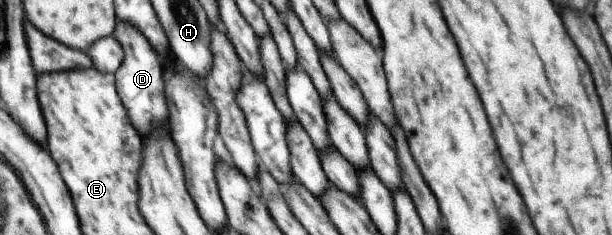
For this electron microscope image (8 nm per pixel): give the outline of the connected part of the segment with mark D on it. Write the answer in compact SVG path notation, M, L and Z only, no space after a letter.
M121 21L116 24L114 36L124 51L124 60L120 64L120 68L113 73L116 91L128 111L129 120L133 120L133 128L137 128L137 132L141 132L141 136L145 136L151 130L151 126L163 124L169 114L168 105L165 108L165 98L163 98L164 64L159 60L156 49L134 26Z

